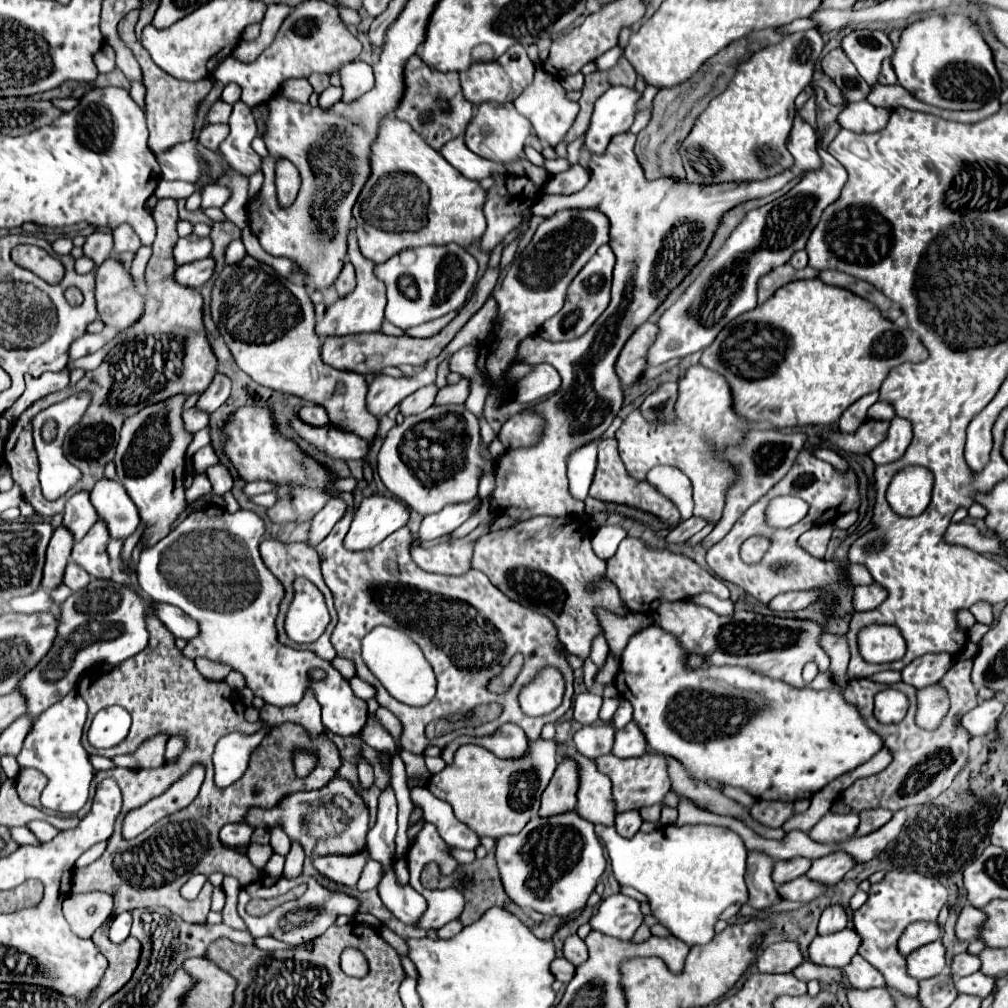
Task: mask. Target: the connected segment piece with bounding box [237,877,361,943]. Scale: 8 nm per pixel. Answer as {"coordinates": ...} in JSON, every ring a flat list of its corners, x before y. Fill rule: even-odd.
{"coordinates":[[307,877,307,891,305,891,305,895,301,895,295,901,287,901,287,903,275,907,275,911,271,911,267,915,261,915,261,917,247,915,246,904,249,900,247,891,245,888,242,888,238,896,237,911,241,919,245,921,249,933,253,937,271,935,271,937,287,941,287,943,303,943,303,941,311,941,311,939,319,937,319,935,323,935,335,923,335,919,341,917,341,915,345,915,349,919,355,919,359,915,359,905,361,905,361,901,357,897,347,895,343,891,331,891,331,889,323,887,313,877]]}

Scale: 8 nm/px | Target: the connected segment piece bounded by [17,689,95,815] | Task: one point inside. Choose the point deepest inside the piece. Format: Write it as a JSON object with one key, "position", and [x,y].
{"position":[53,747]}

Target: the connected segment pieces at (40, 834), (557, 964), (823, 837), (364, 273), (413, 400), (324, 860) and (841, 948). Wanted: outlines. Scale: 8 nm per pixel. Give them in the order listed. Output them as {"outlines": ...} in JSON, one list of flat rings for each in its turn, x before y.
{"outlines":[[[31,821,27,827,29,827,29,829,35,833,35,837,41,839,41,841,51,841,51,839,55,839,55,837,61,833,57,827,53,827,53,825,47,823,47,821]],[[557,957,553,961,553,975,555,975,557,981,569,983,573,979,573,975,575,975,575,965,569,963,565,957]],[[827,813,819,819,819,823,809,831,809,837,817,843,837,843,845,841,857,829,859,817,857,815,841,815,841,813]],[[351,231,347,239,347,255,349,261,354,265,357,271,357,287,353,293,349,293,345,299,339,299,337,303,333,303,327,311,323,321,317,323,315,331,319,337,327,337,327,335,353,335,353,333,375,333,381,331,381,323,383,323,383,309,385,309,385,285,383,281,379,281,375,277,375,263,367,261,361,253,357,235]],[[435,383,411,393,403,403,401,403,401,413,403,415,419,415,423,413,425,409,429,409,433,403,435,403,435,397,437,397,437,391,439,387]],[[367,849,363,853,357,853,355,857,339,857,339,855,323,855,315,857,313,865,319,873,323,873,327,879,355,887,359,881,359,875,369,859]],[[843,929,825,937,817,935,809,945,809,957,817,965,841,969,847,965,847,961,851,961,853,955,857,955,859,945,861,937,853,929]]]}

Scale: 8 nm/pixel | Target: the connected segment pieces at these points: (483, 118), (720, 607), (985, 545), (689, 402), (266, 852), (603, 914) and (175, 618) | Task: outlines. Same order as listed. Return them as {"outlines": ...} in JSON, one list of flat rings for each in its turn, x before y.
{"outlines":[[[481,103,475,111,475,117,467,125,465,131,465,145,491,161,499,161,503,165,519,161,525,149,525,141,531,135,531,123,527,117,523,117,511,103,507,105,497,105,497,103]],[[699,593,699,595,691,597,691,601,697,603,697,605,707,607,707,609,719,613,719,615,731,615,731,613,733,613,733,601,731,601,731,599,723,601,723,599,719,599,719,597,711,595,711,593]],[[951,523,945,531,945,541,969,547,977,553,991,553,997,555,1001,553,999,539,997,537,983,537,979,535,977,527,971,523]],[[693,365,679,379,679,397,675,403,675,419,671,423,651,423,639,409,635,409,623,421,615,439,625,467,635,479,645,479,651,467,681,469,693,486,693,515,704,517,709,524,717,524,727,499,727,489,735,485,733,481,739,481,739,467,728,462,723,453,727,446,740,444,749,429,751,423,739,417,733,409,733,393,727,379,703,365]],[[249,843,247,856,254,866,264,866,267,859,270,858,272,848,269,845,259,845,258,843]],[[613,893,611,897,603,899,597,915,591,917,591,927,613,935,619,939,631,939,635,929,643,923,643,913,639,909,639,903,623,893]],[[155,603,155,615,163,621,163,625,167,625,167,629,171,629,175,637,189,641,195,637,195,633,199,633,199,625,195,625,195,621,191,621,191,617,187,617,187,613,183,613,179,607]]]}

